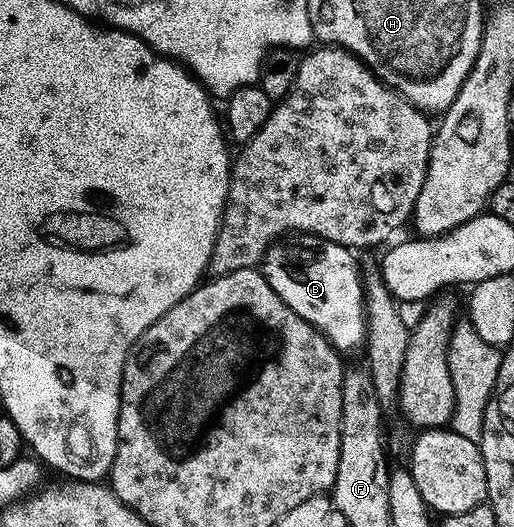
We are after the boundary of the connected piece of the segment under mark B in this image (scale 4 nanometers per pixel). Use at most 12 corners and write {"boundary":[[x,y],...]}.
{"boundary":[[300,235],[262,262],[278,299],[341,354],[365,344],[357,254]]}

